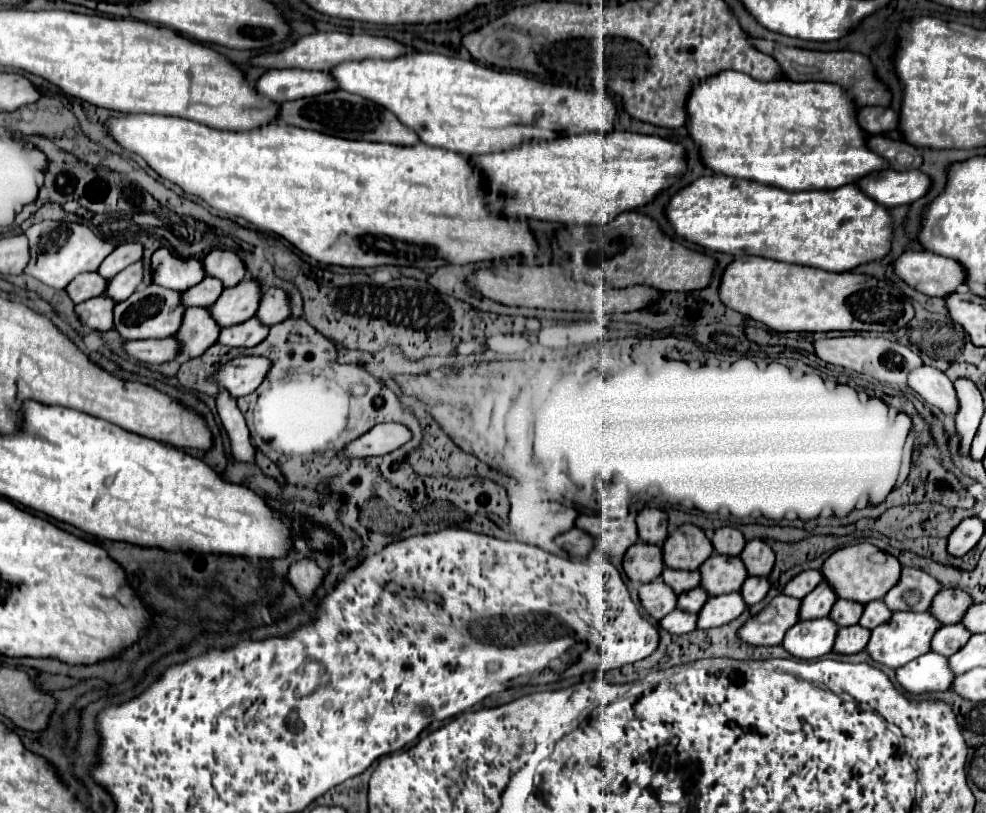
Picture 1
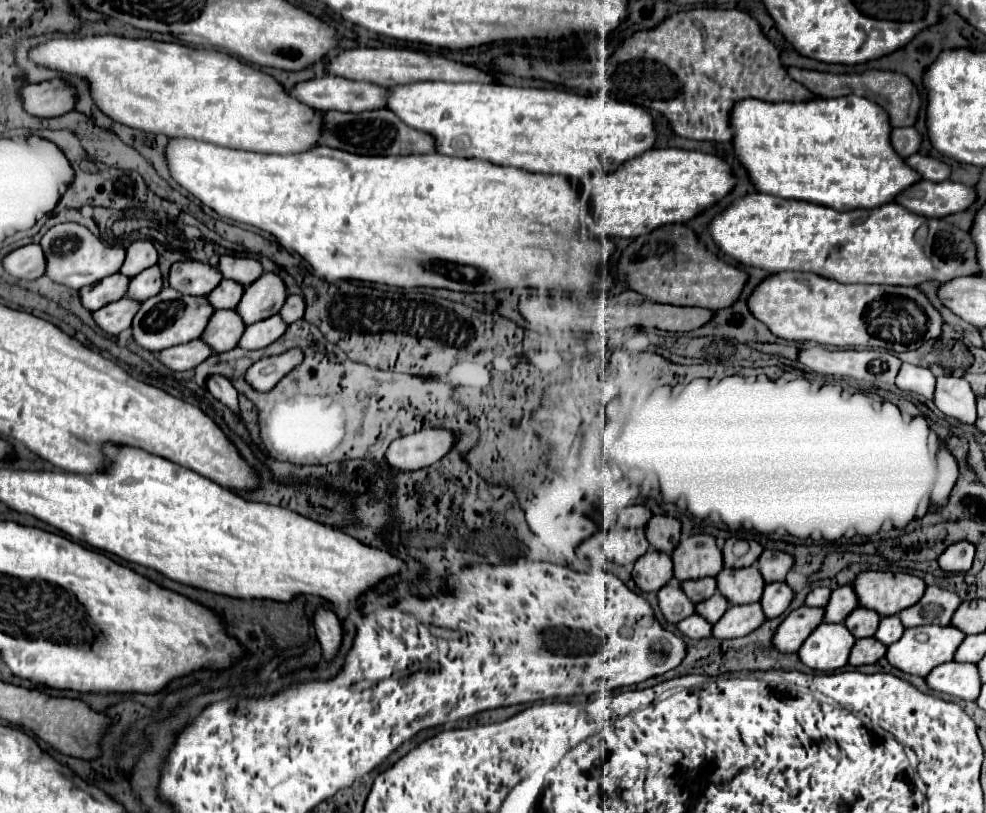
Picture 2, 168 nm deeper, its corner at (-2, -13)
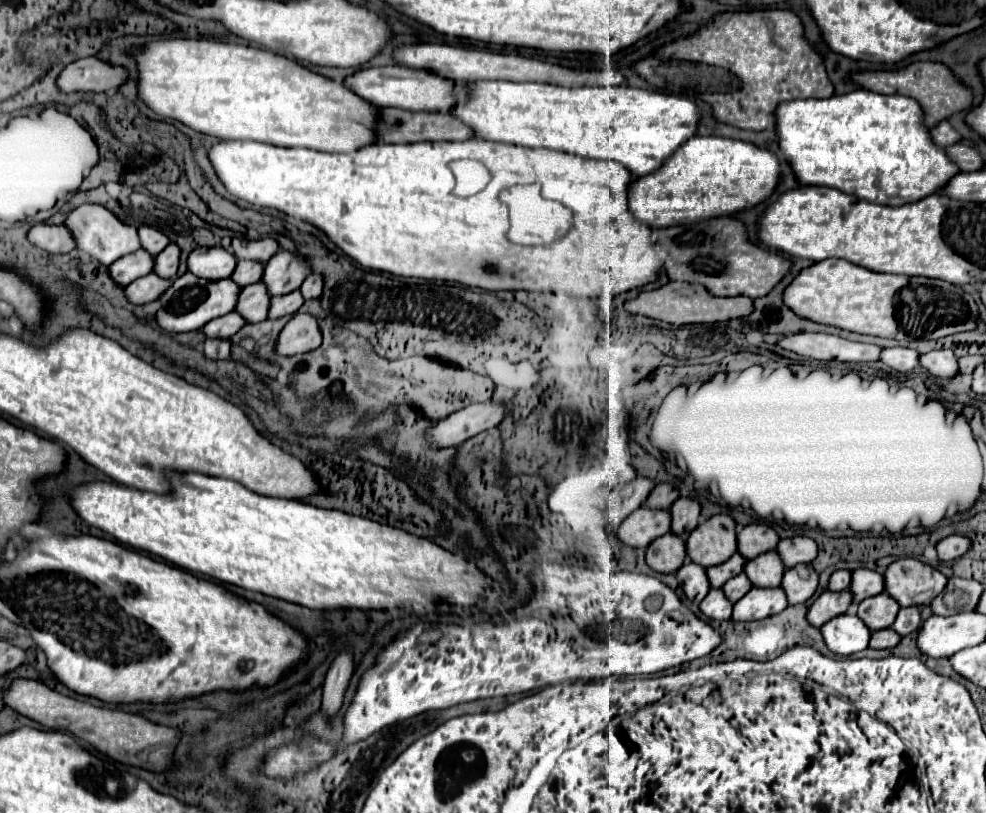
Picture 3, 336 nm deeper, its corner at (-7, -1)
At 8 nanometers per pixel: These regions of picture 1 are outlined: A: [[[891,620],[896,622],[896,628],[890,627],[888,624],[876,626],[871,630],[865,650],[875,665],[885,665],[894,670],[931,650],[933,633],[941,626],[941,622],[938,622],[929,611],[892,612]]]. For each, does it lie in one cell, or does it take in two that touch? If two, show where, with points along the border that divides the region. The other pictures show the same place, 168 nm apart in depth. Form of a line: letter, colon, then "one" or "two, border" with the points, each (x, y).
A: one

